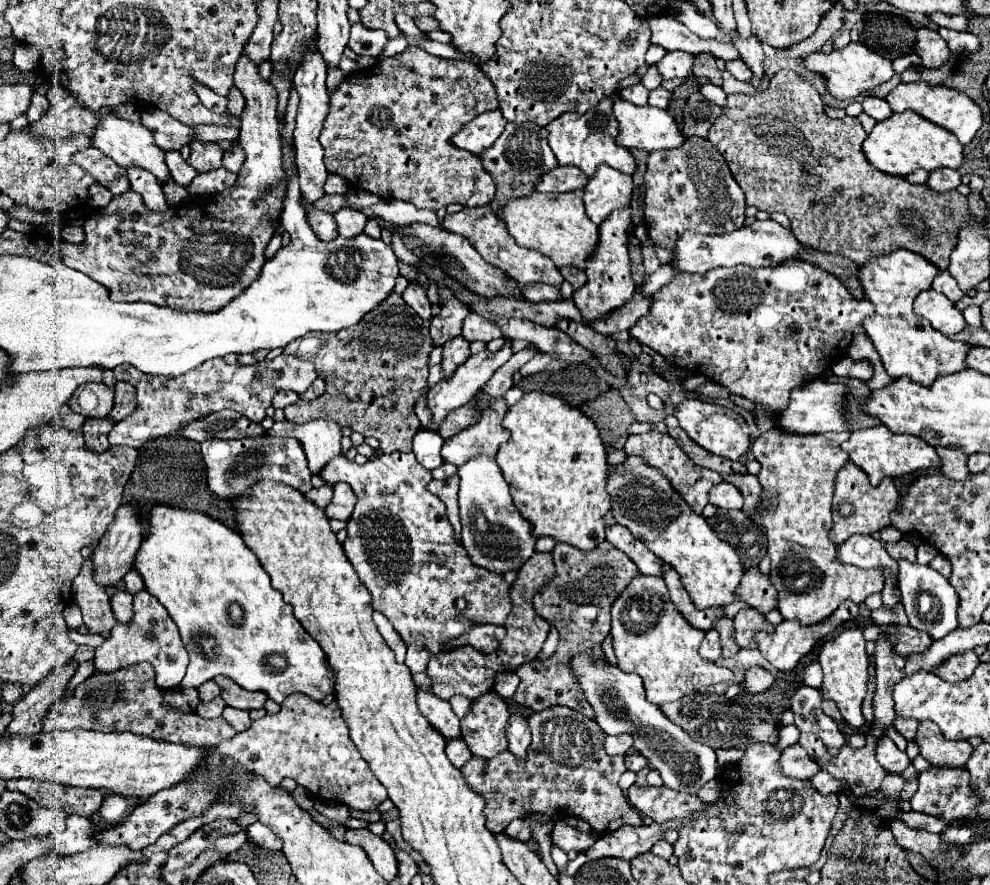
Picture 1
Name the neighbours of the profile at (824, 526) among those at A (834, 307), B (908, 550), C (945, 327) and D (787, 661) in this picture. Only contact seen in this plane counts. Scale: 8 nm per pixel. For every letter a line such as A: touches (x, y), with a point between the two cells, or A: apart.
A: touches (770, 430)
B: apart
C: apart
D: touches (823, 619)

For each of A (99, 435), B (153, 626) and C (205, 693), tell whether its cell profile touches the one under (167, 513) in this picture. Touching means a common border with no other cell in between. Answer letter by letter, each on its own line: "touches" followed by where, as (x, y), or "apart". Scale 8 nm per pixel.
A: apart
B: touches (177, 630)
C: touches (204, 682)

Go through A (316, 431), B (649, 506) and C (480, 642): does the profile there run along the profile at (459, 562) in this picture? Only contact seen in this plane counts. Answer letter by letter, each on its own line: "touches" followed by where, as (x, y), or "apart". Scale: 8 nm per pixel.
A: touches (328, 463)
B: apart
C: touches (474, 627)

